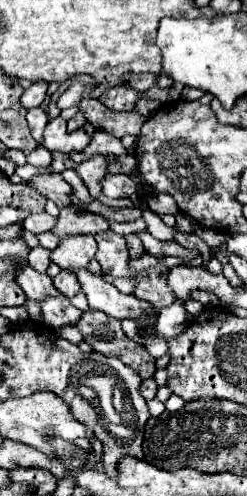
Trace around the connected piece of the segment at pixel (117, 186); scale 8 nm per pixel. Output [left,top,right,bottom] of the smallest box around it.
[101,173,138,199]

